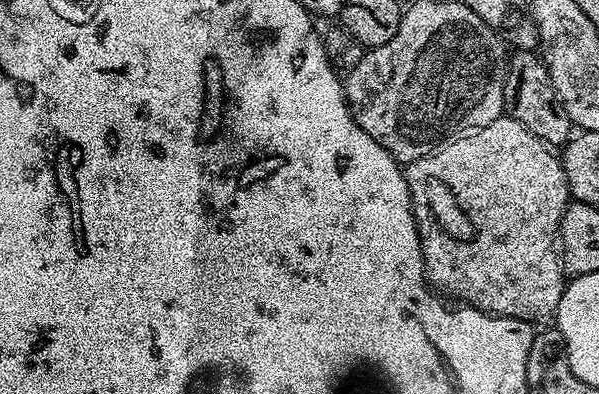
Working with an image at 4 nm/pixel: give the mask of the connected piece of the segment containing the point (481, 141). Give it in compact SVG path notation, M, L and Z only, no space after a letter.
M503 114L495 122L470 131L468 134L462 134L450 140L448 144L442 144L431 154L411 161L404 169L404 173L411 194L413 213L421 239L421 249L425 255L425 278L438 293L444 294L446 297L454 296L454 298L449 298L462 305L478 308L481 312L488 312L491 316L506 316L516 320L538 322L537 320L545 320L548 316L550 319L556 313L560 296L564 294L567 285L567 273L559 255L559 233L561 219L567 206L571 203L571 197L561 161L550 145L539 139L527 126L514 120L512 115Z

